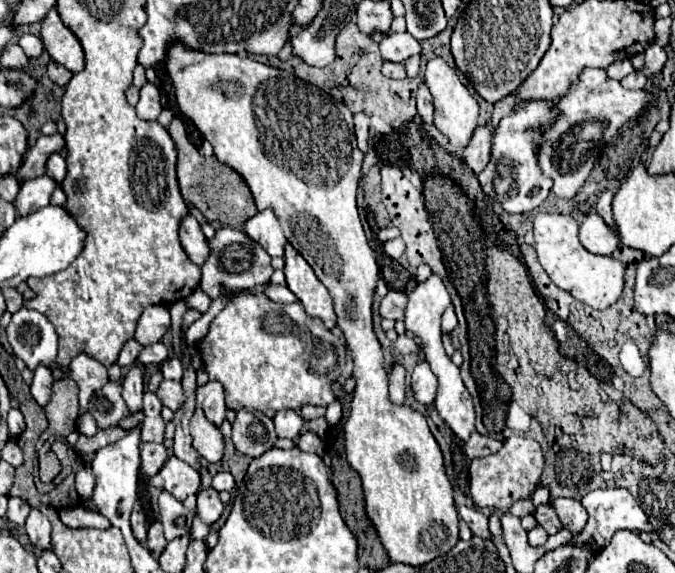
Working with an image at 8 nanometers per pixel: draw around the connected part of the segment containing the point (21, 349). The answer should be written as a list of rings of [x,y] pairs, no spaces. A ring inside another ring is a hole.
[[[22,308],[12,314],[12,320],[5,332],[14,354],[22,358],[30,370],[34,370],[38,364],[54,364],[58,336],[44,314]]]

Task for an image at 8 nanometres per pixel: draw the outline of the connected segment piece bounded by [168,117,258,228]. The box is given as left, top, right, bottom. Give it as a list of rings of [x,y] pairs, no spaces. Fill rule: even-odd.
[[[174,117],[174,120],[170,122],[168,132],[178,150],[178,182],[180,182],[184,200],[196,206],[210,222],[220,222],[222,226],[228,224],[232,228],[242,228],[244,222],[258,212],[254,204],[254,196],[246,180],[242,180],[242,176],[236,170],[222,164],[216,156],[210,156],[210,158],[202,156],[197,147],[188,140],[188,134],[180,118]]]

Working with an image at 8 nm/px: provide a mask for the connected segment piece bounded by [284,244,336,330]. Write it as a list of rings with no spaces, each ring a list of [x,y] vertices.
[[[286,244],[284,250],[286,250],[284,274],[288,288],[298,296],[298,300],[302,302],[304,310],[310,316],[322,318],[324,326],[332,330],[336,326],[336,314],[326,286],[316,278],[310,264],[292,248],[292,244]]]

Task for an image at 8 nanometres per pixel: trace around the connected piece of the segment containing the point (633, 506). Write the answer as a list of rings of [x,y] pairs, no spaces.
[[[612,488],[612,490],[592,490],[590,494],[586,494],[580,504],[586,508],[588,512],[588,522],[584,526],[584,530],[576,536],[574,544],[576,546],[590,546],[592,550],[604,548],[612,534],[622,528],[622,530],[632,530],[632,532],[654,532],[652,524],[648,522],[644,510],[640,508],[640,504],[632,498],[632,494],[626,488]]]

